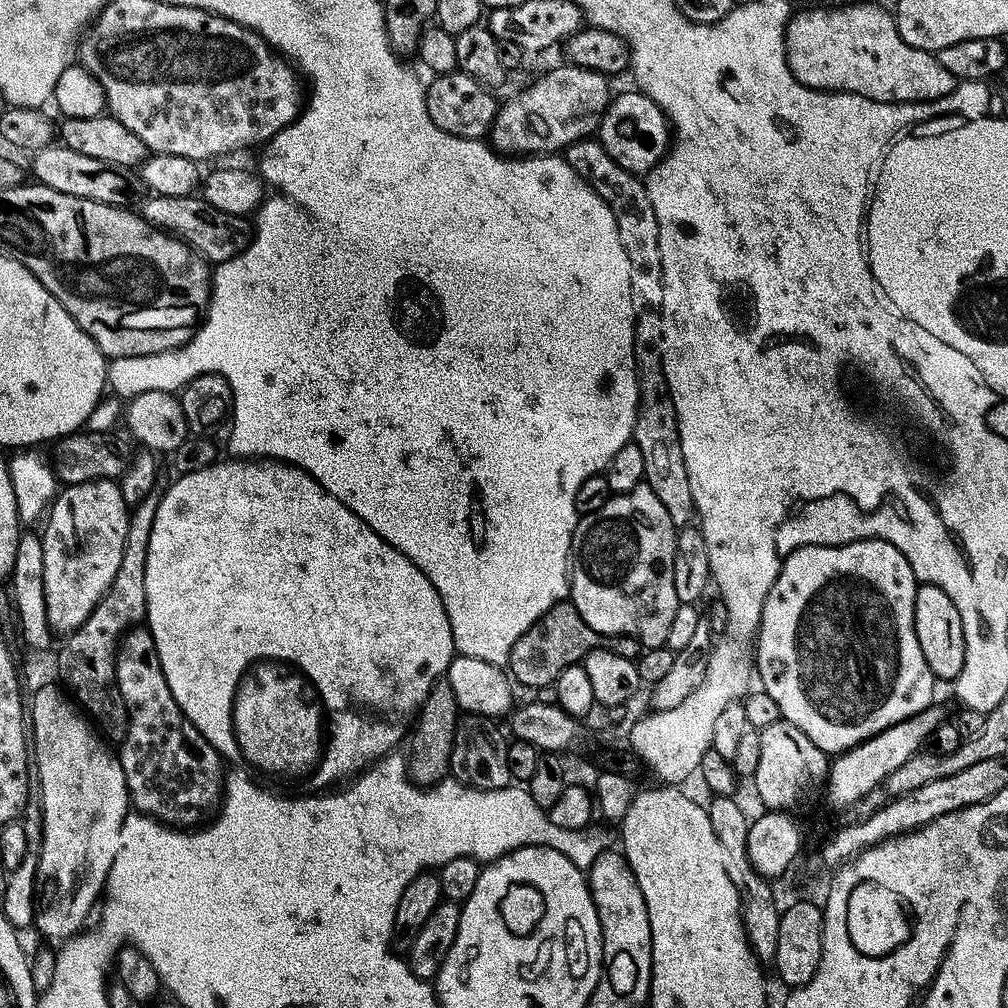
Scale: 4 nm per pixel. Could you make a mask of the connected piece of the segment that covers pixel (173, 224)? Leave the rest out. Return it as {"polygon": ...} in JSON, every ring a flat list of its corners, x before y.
{"polygon":[[153,195,142,209,142,215,148,223,169,233,178,240,183,240,204,257,209,265,219,266,230,262,240,255,250,243,250,224,247,219,222,214,214,206,210,206,199,195,195,196,158,196]]}

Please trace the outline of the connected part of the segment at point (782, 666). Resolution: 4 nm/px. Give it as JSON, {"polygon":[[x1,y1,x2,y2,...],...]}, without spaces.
{"polygon":[[860,540,856,544,843,544,837,548,823,548,822,546,810,546,799,548,794,554,788,556,788,560,782,566,782,574,778,582,774,582,774,590,766,598,766,606,762,613,762,622,758,633,758,645,756,656,754,652,754,664,758,669,758,680,762,683,763,691,778,702,783,719,787,723,798,726,818,750,827,752,829,757,843,756,851,748,857,748,868,740,873,740,878,734,890,730,890,726,898,726,898,722,906,722,937,703,936,687,938,681,936,675,926,663,926,657,922,655,922,646,918,642,918,630,916,629,916,590,918,581,910,562,894,546,890,546,884,540]]}

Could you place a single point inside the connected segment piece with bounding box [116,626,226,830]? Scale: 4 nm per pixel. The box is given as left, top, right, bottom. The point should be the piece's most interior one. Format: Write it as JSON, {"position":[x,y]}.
{"position":[174,776]}

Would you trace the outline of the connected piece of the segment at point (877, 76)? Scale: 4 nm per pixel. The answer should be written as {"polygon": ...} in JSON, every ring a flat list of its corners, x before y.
{"polygon":[[852,4,849,8,816,8,813,12,797,11,786,29,788,65,798,78,816,92,849,92,883,104,929,104,954,94,957,80,933,53,914,50,898,34,896,17,876,4]]}

